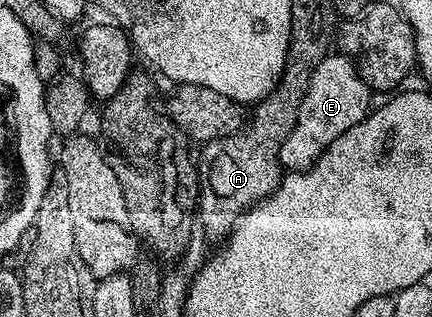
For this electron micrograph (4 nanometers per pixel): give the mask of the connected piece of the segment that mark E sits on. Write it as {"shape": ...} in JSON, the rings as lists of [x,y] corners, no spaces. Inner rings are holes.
{"shape":[[[341,52],[327,54],[320,64],[316,64],[316,72],[312,72],[312,80],[308,84],[308,92],[304,92],[296,124],[280,148],[278,158],[283,167],[290,172],[310,169],[339,136],[366,118],[372,109],[370,97],[372,91],[358,74],[354,59],[347,58]]]}

